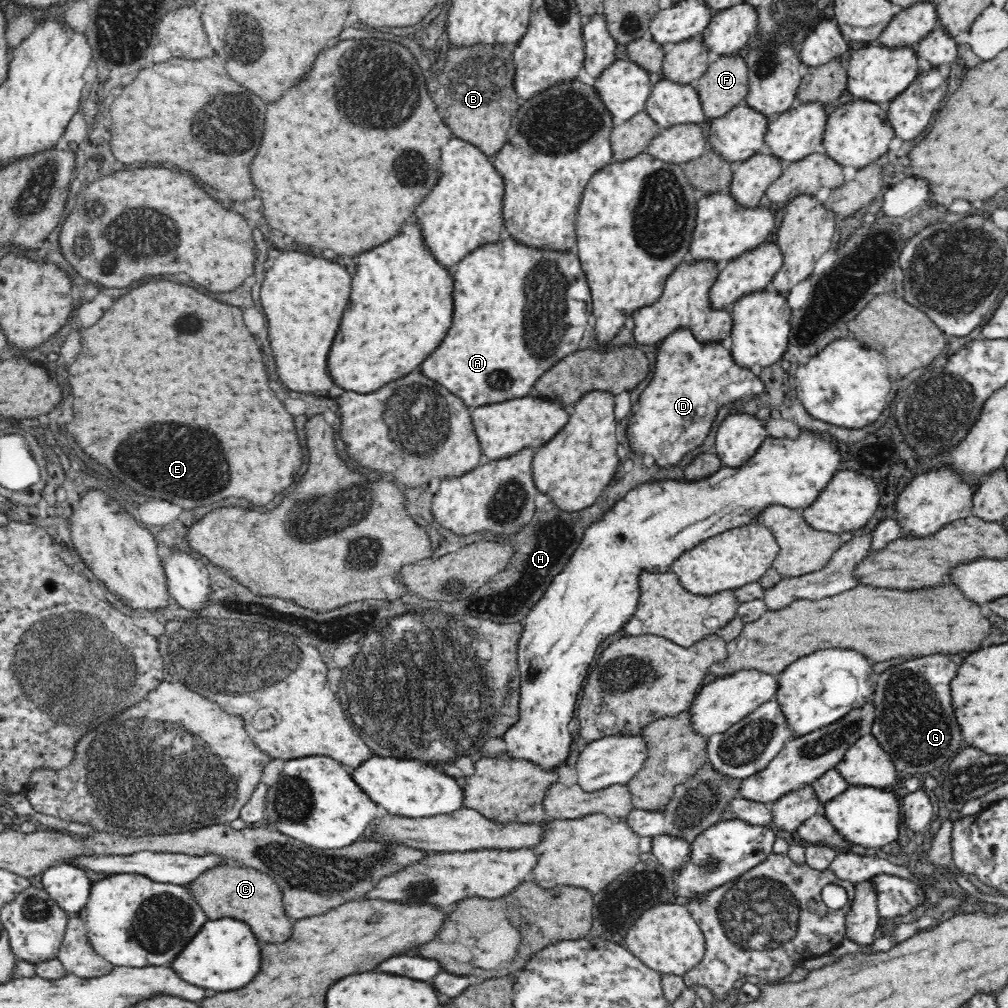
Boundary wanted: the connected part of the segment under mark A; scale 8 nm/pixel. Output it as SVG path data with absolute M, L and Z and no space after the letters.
M511 236L506 239L492 240L490 244L486 241L484 244L477 245L455 266L454 304L456 304L456 312L454 312L454 324L452 324L448 336L442 340L442 344L432 352L432 356L428 356L428 360L422 362L422 372L428 378L432 378L432 380L440 382L442 386L446 386L448 390L456 392L456 396L462 398L470 407L532 393L536 380L542 376L543 372L546 372L552 364L556 364L556 360L560 360L562 356L566 356L566 354L574 352L576 348L580 348L580 338L586 330L588 317L593 312L593 300L588 281L587 279L584 280L585 272L583 268L580 268L576 252L560 252L560 250L554 250L554 248L524 244L523 241L516 240L515 237Z

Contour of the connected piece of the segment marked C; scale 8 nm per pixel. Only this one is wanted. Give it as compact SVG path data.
M216 861L215 864L218 866L208 868L186 886L186 892L196 898L204 914L210 920L216 920L216 916L232 916L236 920L242 920L262 942L284 940L284 936L288 936L290 922L284 916L282 895L274 879L268 873L249 866L226 861Z

